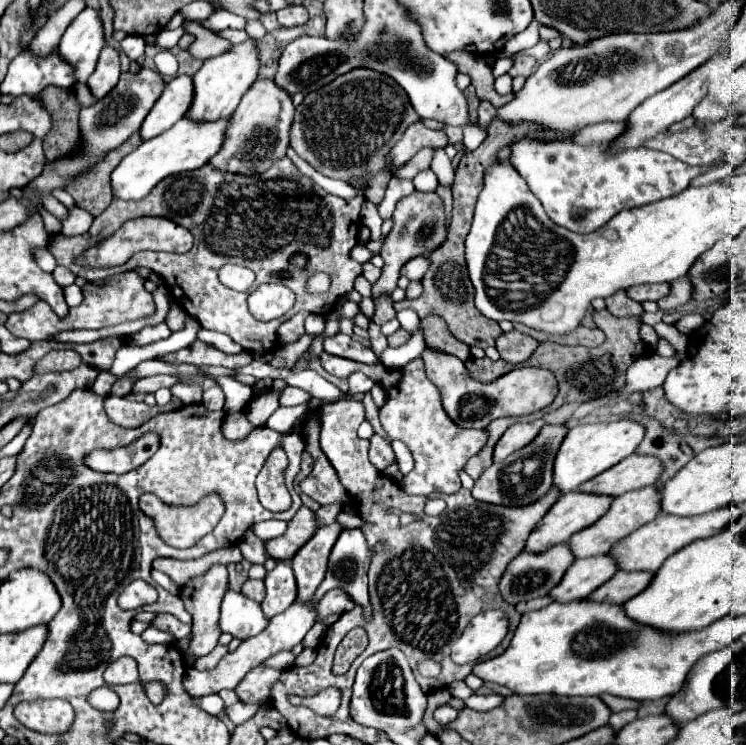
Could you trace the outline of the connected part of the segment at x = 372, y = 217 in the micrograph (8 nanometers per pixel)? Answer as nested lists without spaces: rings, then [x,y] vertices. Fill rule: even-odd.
[[[365,200],[363,210],[361,210],[361,220],[363,224],[371,230],[371,240],[379,240],[381,238],[381,216],[377,212],[377,206],[371,204],[369,200]]]

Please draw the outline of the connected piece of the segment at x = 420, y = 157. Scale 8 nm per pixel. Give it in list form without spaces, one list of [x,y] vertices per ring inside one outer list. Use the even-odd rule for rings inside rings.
[[[423,148],[419,150],[401,170],[397,170],[397,178],[405,178],[405,180],[413,180],[421,170],[427,170],[431,166],[431,158],[433,158],[435,148]]]

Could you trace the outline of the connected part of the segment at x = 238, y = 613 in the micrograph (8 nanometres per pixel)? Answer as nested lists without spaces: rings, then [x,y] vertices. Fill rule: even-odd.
[[[227,590],[221,604],[221,620],[219,620],[223,632],[229,632],[239,640],[247,640],[263,632],[267,624],[269,620],[265,618],[259,602],[249,600],[241,592]]]

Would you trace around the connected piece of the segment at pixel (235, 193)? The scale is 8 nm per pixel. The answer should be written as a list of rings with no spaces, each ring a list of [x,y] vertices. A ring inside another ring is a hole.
[[[281,158],[273,162],[273,170],[253,176],[253,184],[249,186],[249,176],[221,172],[213,164],[205,164],[197,168],[197,174],[173,174],[163,178],[151,194],[137,202],[123,202],[113,196],[109,208],[95,218],[87,234],[81,236],[65,236],[53,234],[47,250],[55,256],[59,266],[65,266],[75,276],[85,278],[89,282],[103,280],[107,276],[129,272],[141,266],[151,268],[153,272],[163,276],[165,288],[173,294],[173,300],[179,306],[199,320],[199,324],[207,330],[225,332],[245,350],[275,346],[275,332],[281,322],[295,316],[299,310],[309,310],[315,314],[325,314],[335,308],[339,298],[353,290],[355,278],[361,274],[361,264],[351,258],[351,250],[357,244],[359,236],[359,210],[361,210],[361,188],[359,178],[351,180],[351,186],[357,190],[355,198],[339,198],[329,194],[317,186],[311,178],[301,174],[297,166],[289,158]],[[139,216],[163,216],[169,218],[191,234],[195,234],[195,244],[187,254],[165,254],[165,252],[141,252],[135,254],[125,266],[117,270],[81,270],[81,266],[73,266],[73,258],[87,250],[87,246],[95,246],[105,240],[109,234],[119,230],[127,220]],[[293,254],[305,254],[307,264],[295,266],[291,264]],[[225,264],[241,264],[251,268],[257,274],[257,286],[265,282],[281,282],[295,294],[295,306],[281,318],[259,322],[247,310],[247,294],[233,292],[225,288],[217,280],[217,272]],[[325,272],[331,278],[331,286],[327,292],[309,294],[307,280],[309,276]]]

